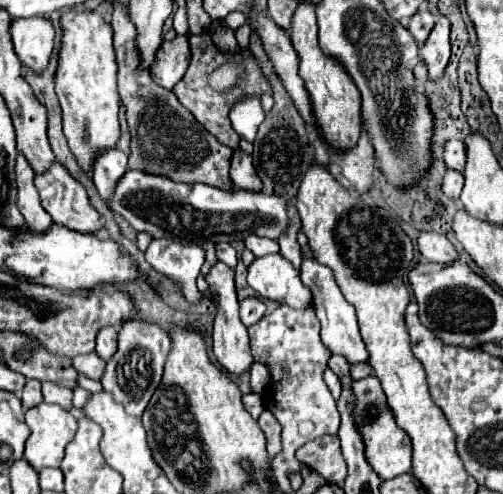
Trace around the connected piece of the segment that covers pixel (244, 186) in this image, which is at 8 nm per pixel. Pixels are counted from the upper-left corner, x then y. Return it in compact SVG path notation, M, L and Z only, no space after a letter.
M235 148L235 150L233 150L229 176L231 176L231 182L235 184L235 188L239 186L241 190L261 192L261 180L257 178L257 174L255 174L255 170L253 170L251 156L249 156L247 152L243 152L241 148Z

